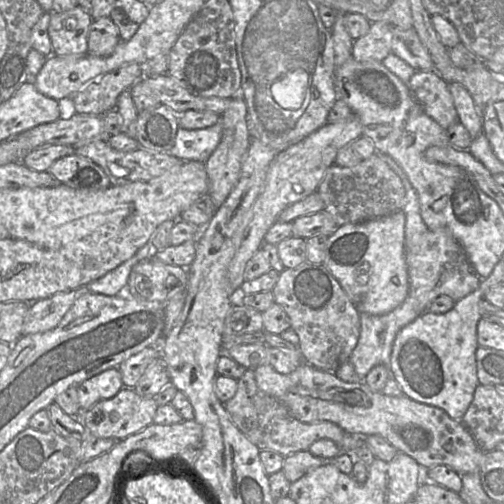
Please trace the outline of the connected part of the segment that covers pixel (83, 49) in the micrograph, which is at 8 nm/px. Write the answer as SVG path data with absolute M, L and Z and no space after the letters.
M83 8L48 12L48 34L52 54L83 56L88 54L87 36L93 18Z

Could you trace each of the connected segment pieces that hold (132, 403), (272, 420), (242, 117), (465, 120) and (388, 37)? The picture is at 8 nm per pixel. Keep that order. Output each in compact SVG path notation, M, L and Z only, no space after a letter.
M123 387L114 397L102 400L81 412L79 418L86 430L94 436L120 441L153 424L158 407L154 398L142 397L133 388Z
M247 369L237 382L237 391L224 403L225 409L235 426L260 450L271 450L286 457L307 451L312 443L321 439L332 440L342 447L345 430L329 421L303 423L295 419L283 403L258 388L253 369Z
M241 96L232 99L229 108L221 115L221 121L220 142L205 162L209 179L209 196L215 211L224 203L236 185L252 139L247 125L247 104Z
M448 83L458 114L458 121L462 123L472 138L483 134L483 114L478 109L468 90L458 83Z
M373 22L369 31L362 37L353 41L351 58L359 61L376 60L382 61L391 53L393 32L392 28L395 27L386 22Z

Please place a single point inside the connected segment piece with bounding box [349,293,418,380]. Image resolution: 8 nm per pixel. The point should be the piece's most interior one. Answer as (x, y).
(378, 332)

